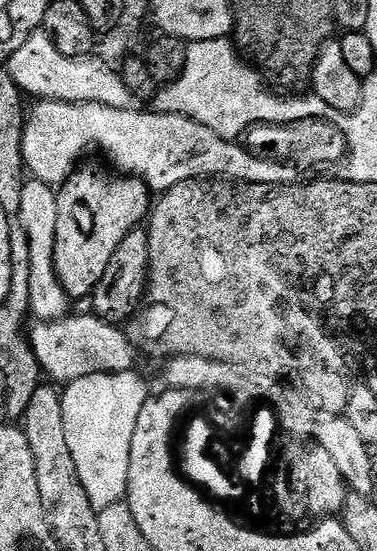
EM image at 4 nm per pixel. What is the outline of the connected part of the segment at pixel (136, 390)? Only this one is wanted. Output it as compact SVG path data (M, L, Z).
M133 370L83 376L64 387L61 403L67 448L71 448L75 468L79 468L79 480L83 480L87 500L93 506L110 506L128 495L131 436L135 436L135 423L149 397L148 384Z

